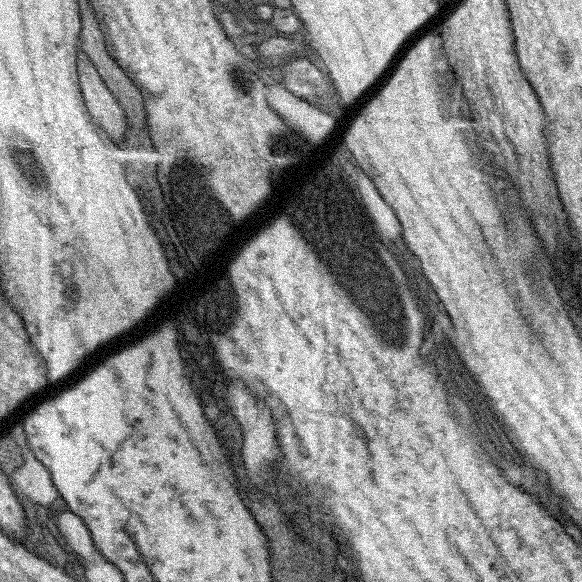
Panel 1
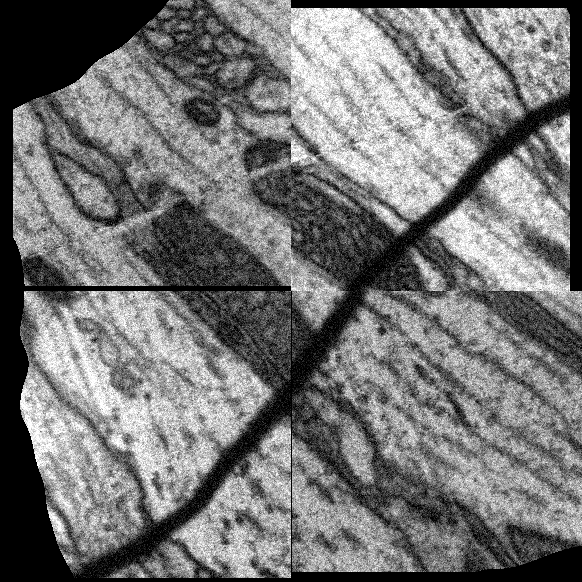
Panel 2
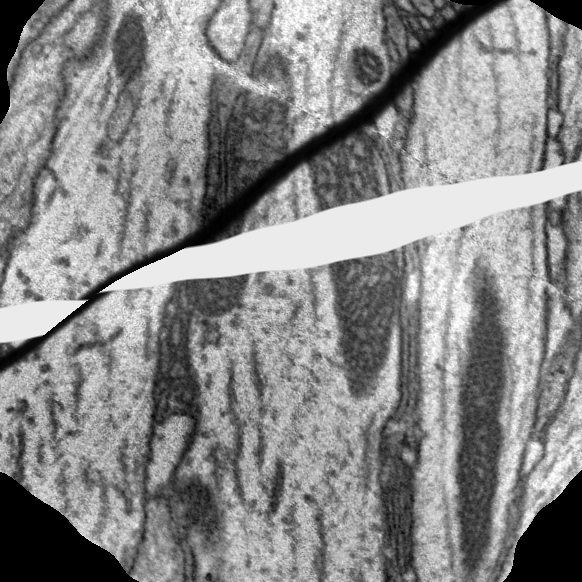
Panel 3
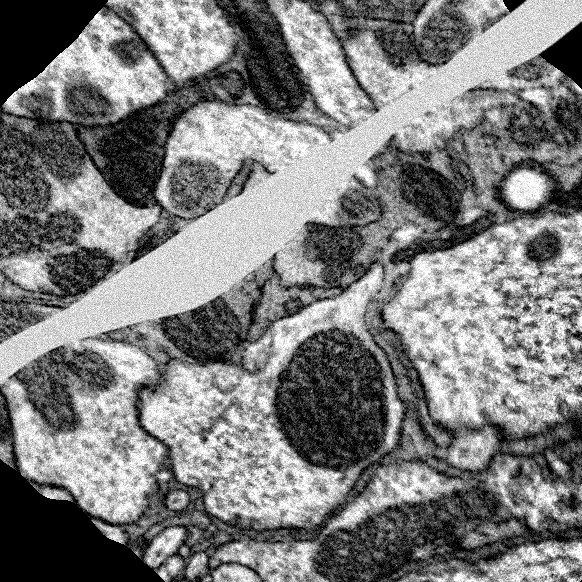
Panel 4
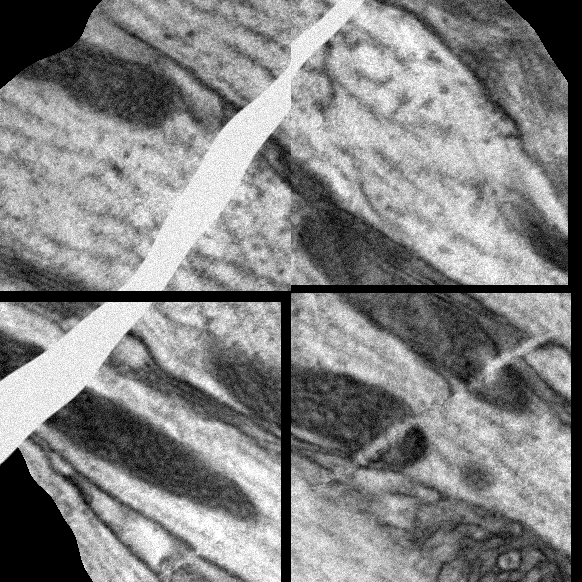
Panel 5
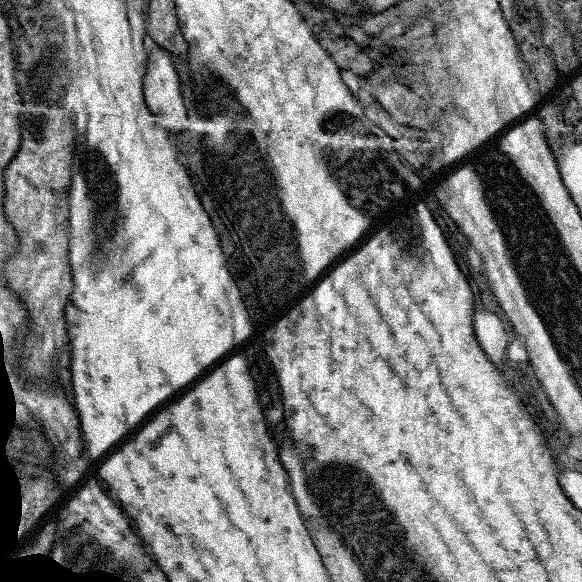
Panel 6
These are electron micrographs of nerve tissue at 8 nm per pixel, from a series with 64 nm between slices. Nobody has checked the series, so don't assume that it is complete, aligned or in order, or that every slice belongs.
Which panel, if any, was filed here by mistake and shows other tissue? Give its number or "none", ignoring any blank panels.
4

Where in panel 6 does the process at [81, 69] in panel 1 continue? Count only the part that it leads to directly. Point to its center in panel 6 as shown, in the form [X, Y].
[162, 94]

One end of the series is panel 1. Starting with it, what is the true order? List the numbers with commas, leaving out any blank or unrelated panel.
1, 2, 3, 5, 6

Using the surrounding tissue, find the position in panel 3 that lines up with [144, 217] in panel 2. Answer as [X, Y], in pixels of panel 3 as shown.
[245, 80]

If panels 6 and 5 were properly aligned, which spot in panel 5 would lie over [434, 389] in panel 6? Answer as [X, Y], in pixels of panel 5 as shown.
[134, 241]

